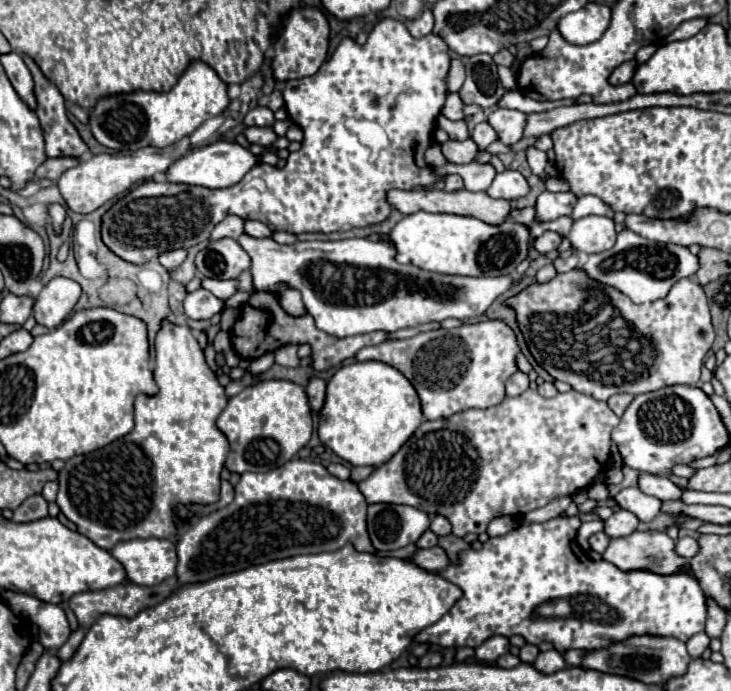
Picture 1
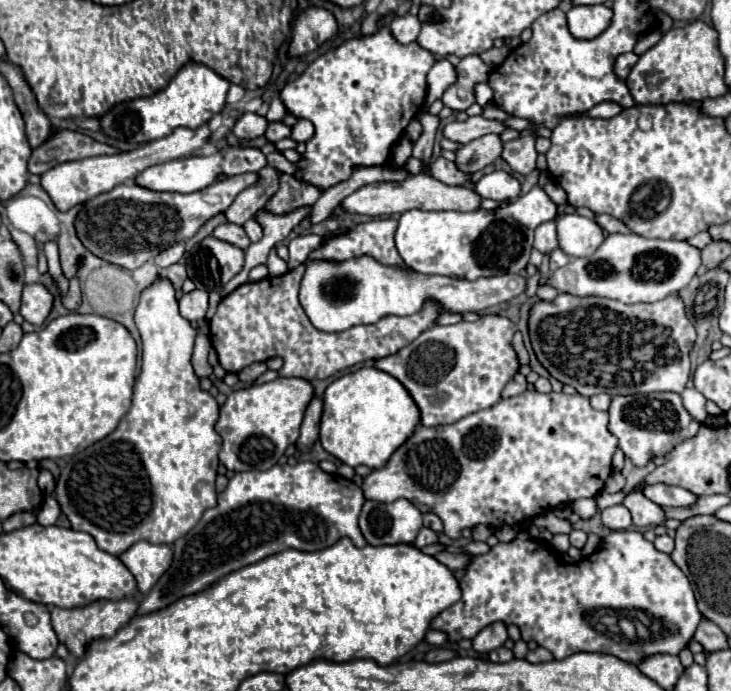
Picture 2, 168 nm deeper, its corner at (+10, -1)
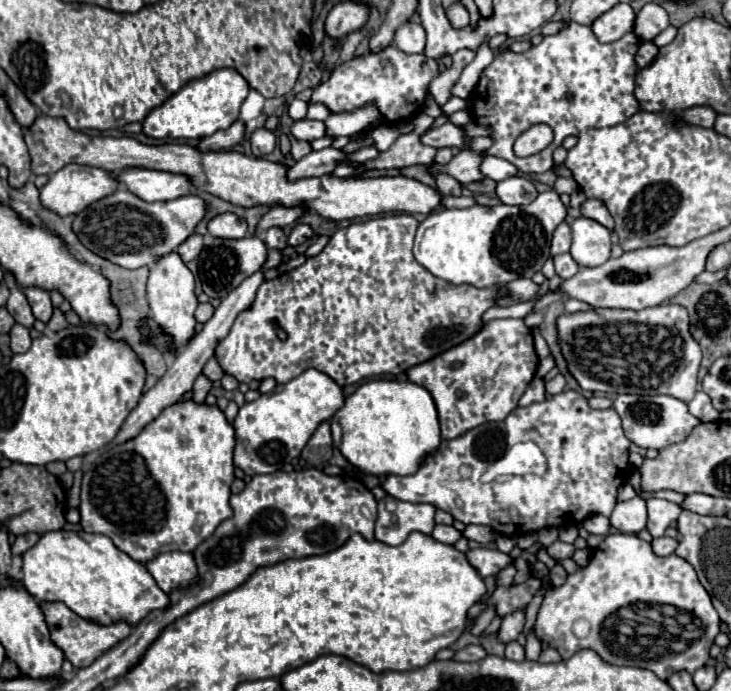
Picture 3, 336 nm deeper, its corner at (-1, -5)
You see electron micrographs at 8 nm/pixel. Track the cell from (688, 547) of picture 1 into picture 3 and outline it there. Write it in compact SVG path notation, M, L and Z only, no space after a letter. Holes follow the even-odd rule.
M661 536L661 538L653 538L651 546L653 546L653 552L657 556L669 556L669 554L675 552L677 540L675 538L669 538L669 536Z

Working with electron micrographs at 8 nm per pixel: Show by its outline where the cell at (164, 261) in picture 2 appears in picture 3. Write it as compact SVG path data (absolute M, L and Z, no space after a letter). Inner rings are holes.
M193 234L193 236L189 236L189 238L177 248L177 254L181 256L181 260L183 260L185 264L189 264L191 260L195 260L195 258L199 256L201 248L203 248L203 238L197 236L197 234Z

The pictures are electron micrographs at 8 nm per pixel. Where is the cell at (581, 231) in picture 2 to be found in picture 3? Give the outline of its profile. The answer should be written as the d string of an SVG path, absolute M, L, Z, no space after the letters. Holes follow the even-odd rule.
M577 218L571 224L571 256L579 266L599 266L611 256L611 232L591 218Z

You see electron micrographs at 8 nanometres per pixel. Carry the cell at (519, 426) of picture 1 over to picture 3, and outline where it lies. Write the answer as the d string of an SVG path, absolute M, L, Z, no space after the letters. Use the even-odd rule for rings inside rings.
M567 390L567 392L555 394L551 400L533 402L525 408L517 406L505 420L485 422L453 440L441 440L439 448L425 456L425 460L421 462L415 474L387 476L381 486L389 496L397 500L433 504L435 508L449 512L455 520L463 522L465 526L485 524L499 534L521 536L527 532L537 532L545 526L579 524L591 514L611 516L611 510L617 504L617 490L627 480L629 446L631 446L631 440L625 436L619 414L613 408L595 410L589 406L587 398L581 392ZM461 466L469 466L471 474L463 476Z

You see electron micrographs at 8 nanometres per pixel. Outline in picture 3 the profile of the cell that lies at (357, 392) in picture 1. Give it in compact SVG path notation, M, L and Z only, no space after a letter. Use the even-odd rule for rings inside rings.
M369 380L361 384L343 408L339 408L331 422L333 444L341 454L361 472L381 476L397 474L407 476L419 468L419 460L433 452L439 442L437 410L431 394L413 382L401 380Z

